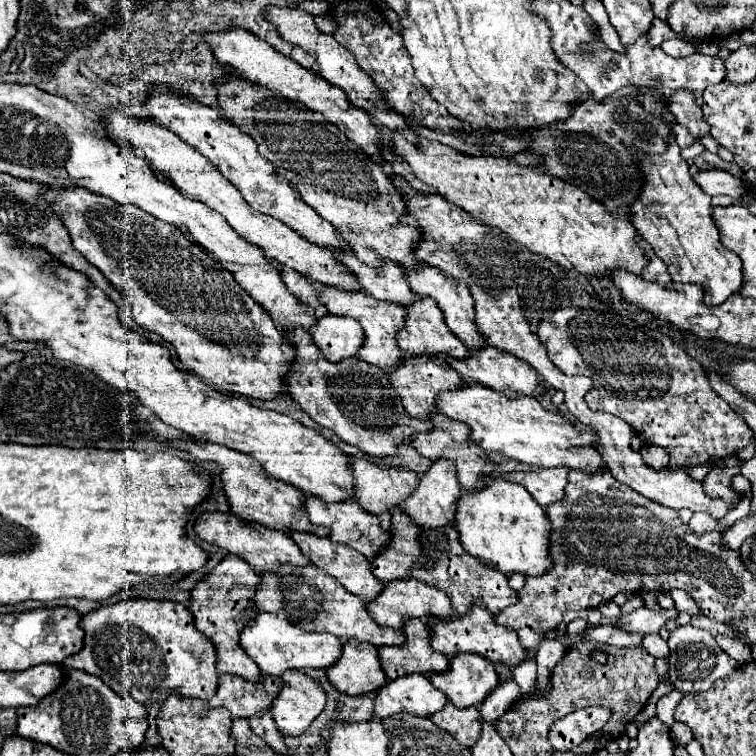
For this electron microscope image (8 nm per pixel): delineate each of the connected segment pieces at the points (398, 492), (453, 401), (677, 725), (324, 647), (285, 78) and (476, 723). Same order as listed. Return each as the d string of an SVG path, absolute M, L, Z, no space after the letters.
M346 456L350 462L350 470L354 476L354 500L368 510L370 514L376 514L380 520L380 526L388 530L390 526L390 508L398 506L418 484L418 474L414 470L396 468L396 466L384 466L376 464L366 456Z
M480 384L460 386L460 390L444 390L436 398L436 408L450 420L460 420L470 428L470 440L476 442L488 456L508 456L532 468L576 468L586 472L600 472L604 460L592 448L596 436L590 430L574 428L558 412L548 412L532 396L500 394Z
M674 722L672 730L672 740L676 744L688 744L692 740L692 730L688 730L688 726L684 726L682 722Z
M258 612L256 618L242 628L240 646L264 674L272 676L280 676L286 668L326 668L334 664L342 652L342 642L336 636L302 632L292 626L286 616L266 612Z
M230 28L224 32L208 32L208 34L204 34L204 42L210 46L214 58L218 62L226 64L232 70L232 74L236 74L244 80L250 80L266 90L278 92L288 100L300 102L300 104L308 106L310 110L324 114L324 118L328 122L336 124L358 148L362 148L366 154L374 156L376 160L382 160L380 158L382 136L380 136L378 128L374 126L374 122L370 120L370 114L358 106L352 106L340 88L328 84L316 72L302 68L298 62L294 62L292 58L286 58L284 54L274 50L270 44L260 40L256 34L252 34L244 28Z
M446 702L446 706L428 716L436 726L440 726L442 730L450 732L462 746L472 746L478 736L480 736L480 712L478 708L468 708L468 710L460 710L456 706L452 706L452 702Z

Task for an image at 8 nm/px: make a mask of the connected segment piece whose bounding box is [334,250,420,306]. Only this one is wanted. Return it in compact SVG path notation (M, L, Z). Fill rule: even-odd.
M334 250L334 256L354 274L354 278L360 282L360 290L378 300L406 306L420 298L410 290L408 282L404 280L404 270L396 262L382 262L380 268L372 268L358 262L352 250Z

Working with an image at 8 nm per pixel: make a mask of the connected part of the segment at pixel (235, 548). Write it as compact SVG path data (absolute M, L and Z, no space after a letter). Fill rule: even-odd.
M210 512L210 518L198 518L194 522L194 532L202 540L206 540L210 544L216 544L216 546L228 550L230 554L240 556L258 574L274 572L276 566L284 564L284 562L298 564L298 566L306 566L310 562L286 532L272 530L272 528L266 528L266 526L260 526L260 524L254 524L254 522L244 522L242 518L236 518L236 514L232 514L232 512Z

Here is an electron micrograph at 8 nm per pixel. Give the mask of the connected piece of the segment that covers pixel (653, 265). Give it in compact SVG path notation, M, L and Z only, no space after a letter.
M636 234L634 242L644 250L644 256L648 258L648 266L642 270L640 276L644 280L652 280L652 282L658 282L658 284L668 284L670 274L668 274L668 268L664 266L664 262L660 262L660 258L654 254L654 250L646 246L646 242L640 238L640 234Z

